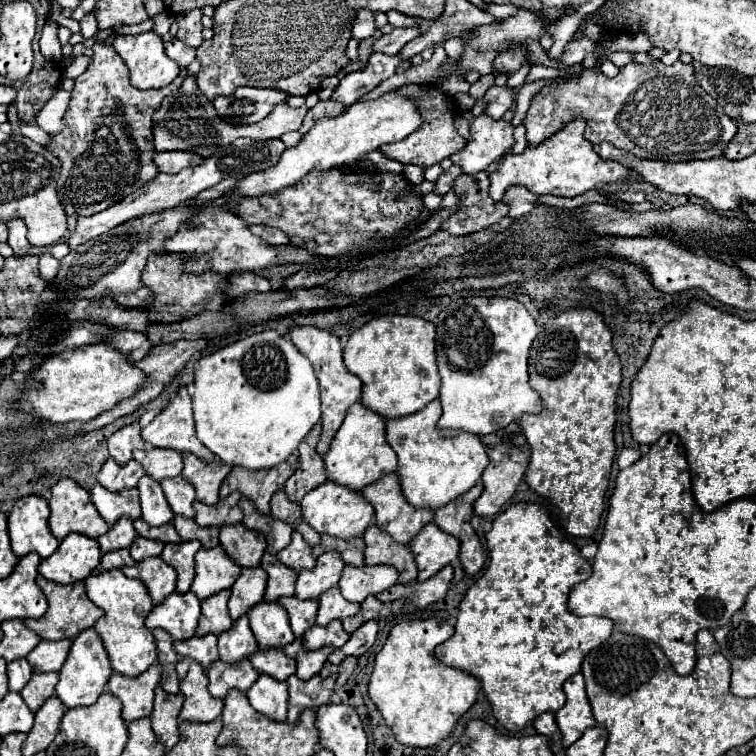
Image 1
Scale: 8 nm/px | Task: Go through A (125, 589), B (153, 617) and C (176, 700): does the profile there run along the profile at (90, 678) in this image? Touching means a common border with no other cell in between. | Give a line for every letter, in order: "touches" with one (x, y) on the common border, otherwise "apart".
A: touches (104, 647)
B: apart
C: apart

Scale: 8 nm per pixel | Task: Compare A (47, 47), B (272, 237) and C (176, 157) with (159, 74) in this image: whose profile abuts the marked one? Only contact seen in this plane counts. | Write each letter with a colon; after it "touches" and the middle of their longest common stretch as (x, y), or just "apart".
A: apart
B: apart
C: apart

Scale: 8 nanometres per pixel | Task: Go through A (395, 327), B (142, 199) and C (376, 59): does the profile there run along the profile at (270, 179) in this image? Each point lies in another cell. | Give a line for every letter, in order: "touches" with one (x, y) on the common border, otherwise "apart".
A: apart
B: touches (266, 168)
C: touches (352, 104)

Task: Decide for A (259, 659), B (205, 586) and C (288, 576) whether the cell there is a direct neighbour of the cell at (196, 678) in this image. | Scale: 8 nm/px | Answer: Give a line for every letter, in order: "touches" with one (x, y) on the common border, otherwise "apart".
A: apart
B: apart
C: apart

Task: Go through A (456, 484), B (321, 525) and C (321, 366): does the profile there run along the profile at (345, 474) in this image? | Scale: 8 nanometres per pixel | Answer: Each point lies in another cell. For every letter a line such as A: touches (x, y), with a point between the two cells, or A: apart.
A: touches (390, 446)
B: touches (344, 486)
C: touches (339, 426)

